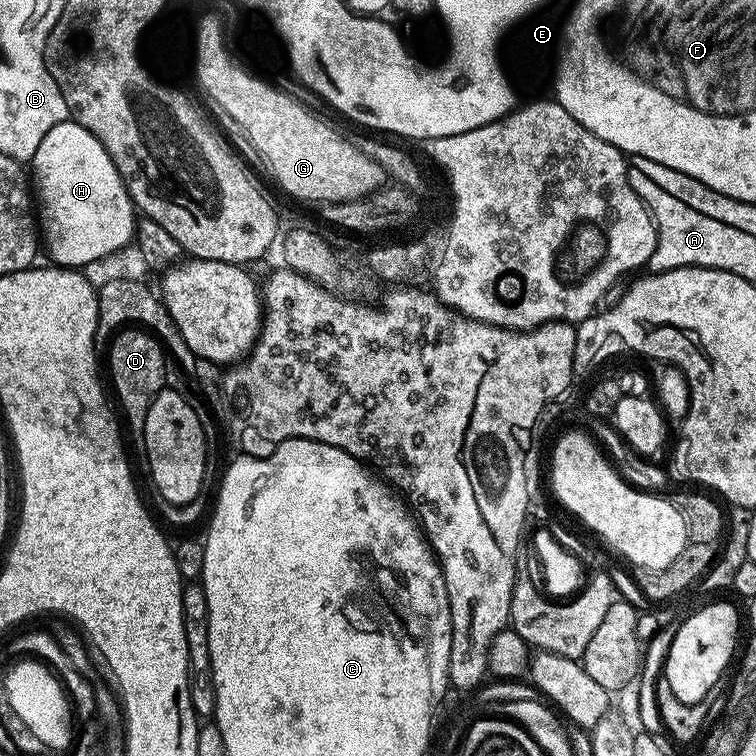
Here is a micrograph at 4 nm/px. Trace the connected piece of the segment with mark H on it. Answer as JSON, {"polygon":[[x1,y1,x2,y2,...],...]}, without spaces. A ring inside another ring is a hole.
{"polygon":[[75,119,54,126,38,142,30,172,38,197,38,228,53,265,84,270,87,264,104,260,133,243,138,212,132,196,102,142]]}

